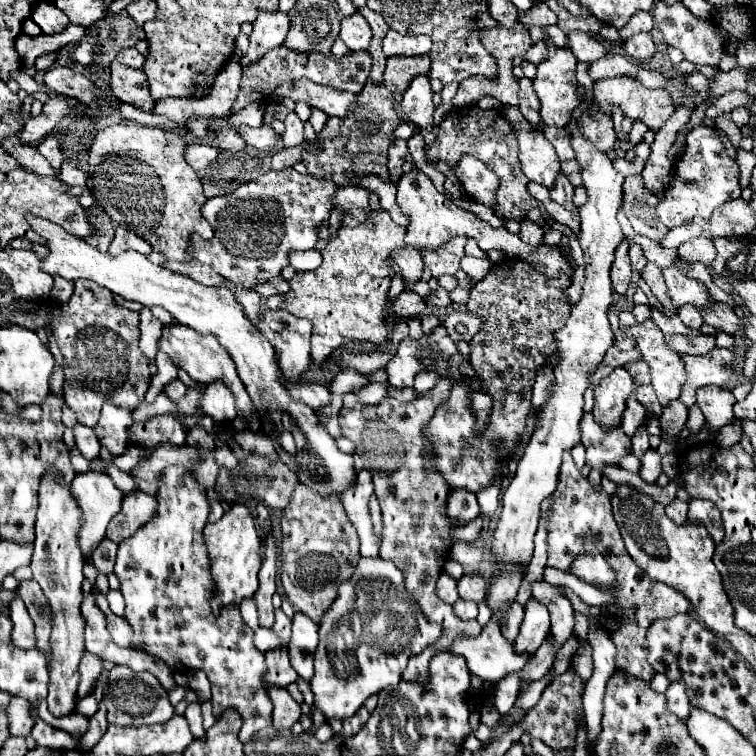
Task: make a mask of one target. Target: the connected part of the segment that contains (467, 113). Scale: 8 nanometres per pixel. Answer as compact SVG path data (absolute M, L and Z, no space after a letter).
M480 107L472 109L456 109L454 113L446 115L442 123L438 125L438 135L432 147L426 149L426 159L428 161L444 161L446 165L452 167L452 163L460 161L460 155L474 155L480 161L488 163L492 171L498 175L498 193L496 193L496 207L494 213L500 219L516 219L522 221L530 209L538 205L538 201L528 193L528 179L520 169L520 159L518 159L518 143L516 135L512 131L512 125L498 113L498 111L484 111Z

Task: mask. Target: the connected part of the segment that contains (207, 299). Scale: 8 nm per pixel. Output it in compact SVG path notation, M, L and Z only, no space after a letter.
M26 215L26 221L30 223L32 231L36 231L40 237L46 239L48 257L40 261L40 269L50 275L60 275L64 279L76 281L76 279L90 279L98 283L100 287L110 289L112 293L140 301L142 305L158 305L164 307L178 323L196 329L198 333L212 333L220 345L232 355L238 377L242 379L248 393L258 391L274 391L274 389L286 389L280 383L280 369L276 363L274 349L270 347L268 339L256 331L256 327L250 323L250 319L244 315L244 309L240 309L240 303L234 297L234 291L226 285L220 287L204 287L196 283L190 277L176 275L162 265L154 265L148 261L148 257L136 253L136 251L124 251L122 255L108 255L98 251L96 247L88 245L84 239L74 237L66 233L62 227L40 219Z

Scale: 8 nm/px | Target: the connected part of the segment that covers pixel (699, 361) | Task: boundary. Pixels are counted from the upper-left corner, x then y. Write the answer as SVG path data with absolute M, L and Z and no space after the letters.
M714 347L708 355L692 357L684 355L680 357L684 361L684 371L688 379L684 381L680 401L686 407L692 407L696 403L696 389L704 385L726 385L734 373L736 373L736 359L730 349L718 349Z

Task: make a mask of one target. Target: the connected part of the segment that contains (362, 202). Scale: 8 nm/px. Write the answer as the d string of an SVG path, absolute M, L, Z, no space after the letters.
M340 187L336 189L336 195L332 195L332 205L334 209L354 213L356 209L370 213L368 205L368 189L364 187Z

